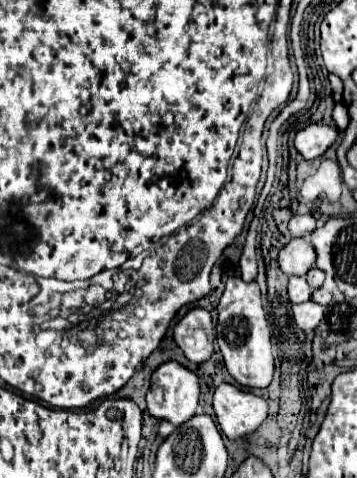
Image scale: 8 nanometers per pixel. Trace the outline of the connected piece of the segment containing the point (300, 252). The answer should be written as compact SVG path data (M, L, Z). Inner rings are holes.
M292 239L278 255L280 269L286 275L306 275L316 261L316 251L308 239Z

